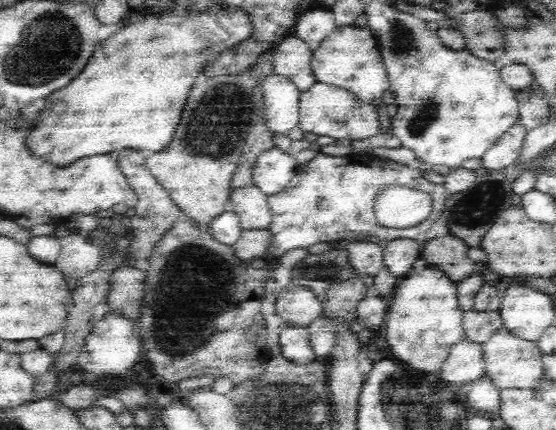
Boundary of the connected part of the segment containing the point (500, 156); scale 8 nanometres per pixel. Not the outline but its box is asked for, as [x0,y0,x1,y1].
[481,123,526,173]

